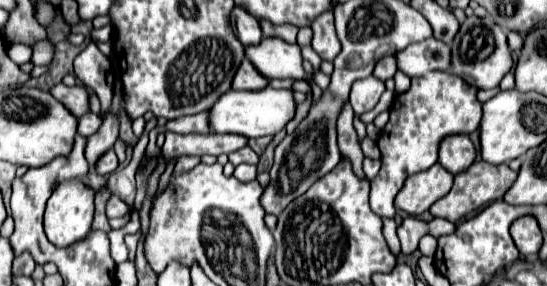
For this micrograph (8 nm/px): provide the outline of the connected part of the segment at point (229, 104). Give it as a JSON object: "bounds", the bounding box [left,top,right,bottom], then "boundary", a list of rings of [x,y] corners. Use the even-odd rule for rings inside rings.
{"bounds":[211,88,297,138],"boundary":[[[265,88],[257,92],[239,92],[239,90],[229,90],[227,94],[217,100],[211,114],[211,130],[215,134],[241,134],[247,138],[261,138],[261,136],[275,136],[281,132],[287,122],[295,116],[297,102],[293,98],[293,90],[275,90],[275,88]]]}

